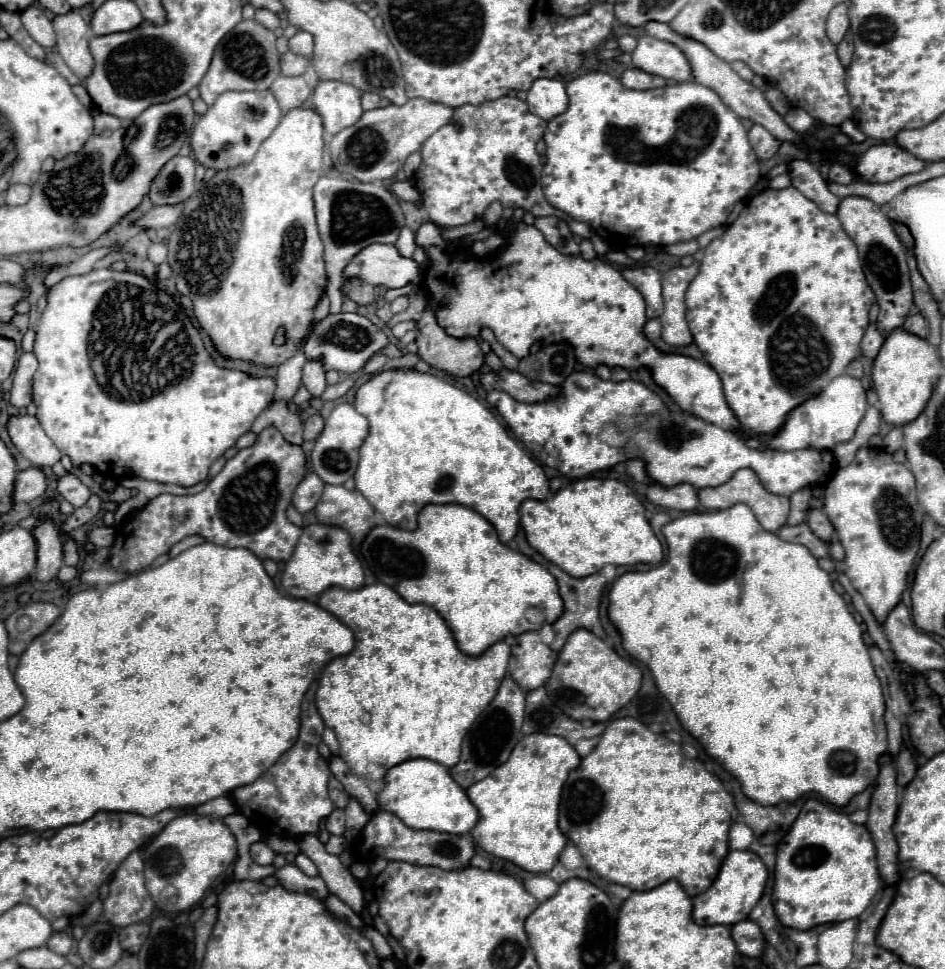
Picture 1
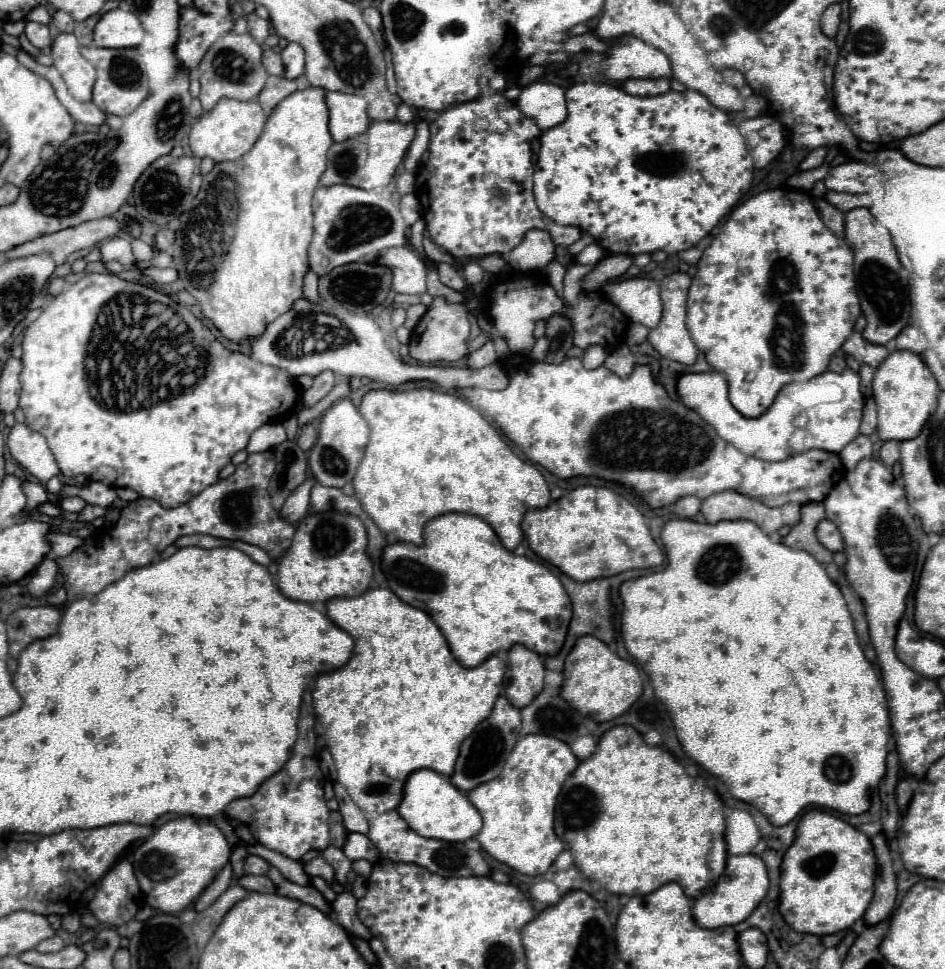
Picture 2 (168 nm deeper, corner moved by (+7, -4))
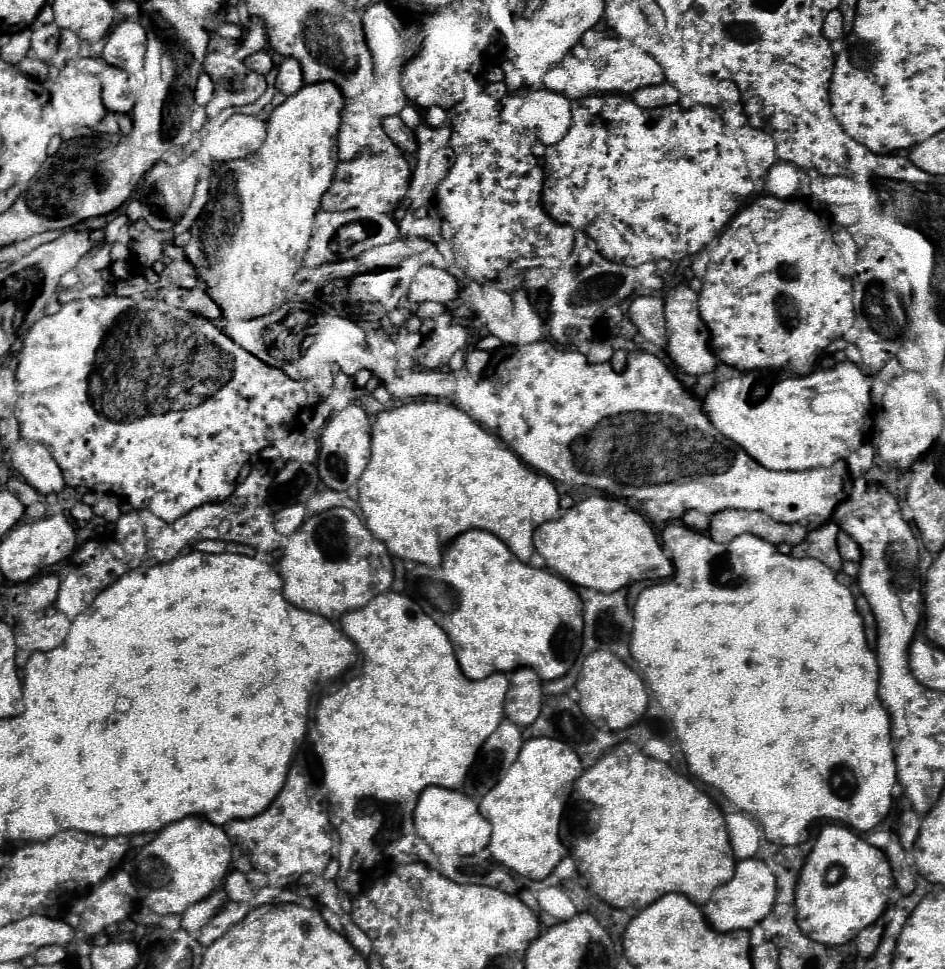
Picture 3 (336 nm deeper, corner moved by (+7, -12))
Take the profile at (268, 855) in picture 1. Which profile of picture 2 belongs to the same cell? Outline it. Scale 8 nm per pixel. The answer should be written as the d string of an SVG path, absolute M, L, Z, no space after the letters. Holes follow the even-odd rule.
M250 854L246 858L244 866L246 866L246 874L268 874L268 870L270 870L270 864L264 858L254 856L254 854Z

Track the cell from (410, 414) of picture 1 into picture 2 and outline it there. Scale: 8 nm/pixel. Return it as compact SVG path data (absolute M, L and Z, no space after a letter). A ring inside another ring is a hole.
M414 388L412 390L404 390L404 392L394 392L394 390L370 390L362 396L362 402L358 406L362 418L366 418L368 426L370 426L370 442L366 446L366 452L364 452L364 458L352 478L352 486L354 486L354 496L360 500L364 512L376 522L376 526L380 528L381 532L386 538L386 544L394 542L410 542L410 544L416 544L420 546L424 540L422 540L422 528L428 520L432 520L434 516L440 516L440 514L446 514L446 512L464 512L464 514L474 514L478 518L482 518L484 522L488 522L494 532L498 534L500 542L504 548L508 550L514 550L520 540L522 540L522 530L520 530L520 522L522 522L522 516L526 510L532 510L532 508L544 508L550 504L550 490L548 490L548 484L544 480L544 476L538 472L538 468L526 460L522 460L518 454L514 454L514 450L508 446L508 442L502 438L502 434L476 410L472 408L466 400L463 400L456 394L446 393L440 389L430 388Z

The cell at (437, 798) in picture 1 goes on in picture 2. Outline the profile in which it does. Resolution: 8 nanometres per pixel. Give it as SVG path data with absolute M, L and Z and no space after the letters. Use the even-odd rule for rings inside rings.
M414 770L404 784L404 796L396 812L406 820L406 824L422 834L424 838L436 838L446 842L464 842L474 838L482 828L482 816L470 804L466 794L462 794L448 776L434 770Z

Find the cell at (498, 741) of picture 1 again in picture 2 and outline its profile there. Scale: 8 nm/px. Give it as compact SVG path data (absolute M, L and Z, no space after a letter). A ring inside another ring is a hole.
M500 696L494 704L494 710L492 714L480 722L474 730L474 734L470 734L462 746L460 746L460 756L456 760L456 768L454 768L454 774L450 776L450 782L462 790L462 792L468 792L472 790L474 786L482 784L482 782L488 782L492 778L496 778L508 758L508 754L512 752L516 740L520 738L520 710L516 706L512 706L508 702L506 696Z

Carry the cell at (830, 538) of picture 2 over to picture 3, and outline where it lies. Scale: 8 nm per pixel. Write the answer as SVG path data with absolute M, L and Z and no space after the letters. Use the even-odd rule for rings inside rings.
M844 530L838 532L836 546L838 546L838 552L840 552L840 556L844 560L852 560L852 562L858 562L860 560L860 548L858 548L858 544Z

